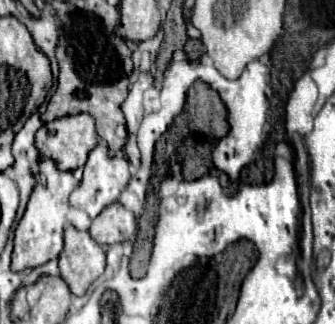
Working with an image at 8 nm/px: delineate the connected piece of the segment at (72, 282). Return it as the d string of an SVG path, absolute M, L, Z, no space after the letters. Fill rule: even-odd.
M72 225L64 229L64 249L60 253L60 277L68 283L74 295L84 295L106 267L106 253L90 237L88 231L78 231Z

